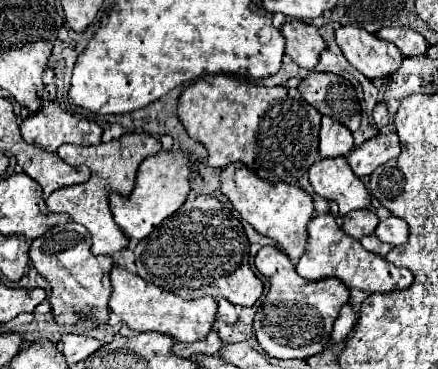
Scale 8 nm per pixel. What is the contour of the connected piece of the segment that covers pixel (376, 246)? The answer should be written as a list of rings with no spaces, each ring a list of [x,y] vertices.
[[[375,235],[361,237],[361,241],[359,241],[359,243],[363,245],[363,249],[367,249],[367,251],[371,251],[371,253],[375,253],[375,255],[381,255],[381,257],[385,257],[385,255],[389,253],[389,249],[393,249],[393,245],[381,243]]]

